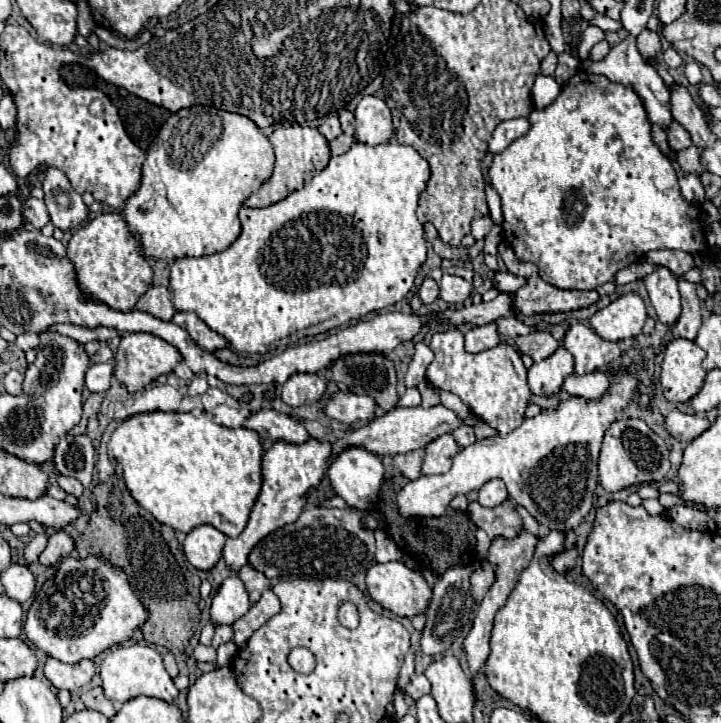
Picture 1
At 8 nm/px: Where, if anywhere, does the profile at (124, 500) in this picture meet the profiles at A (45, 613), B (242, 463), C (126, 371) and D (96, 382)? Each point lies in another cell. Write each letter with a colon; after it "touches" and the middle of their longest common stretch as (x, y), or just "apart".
A: touches (127, 580)
B: touches (142, 506)
C: apart
D: apart

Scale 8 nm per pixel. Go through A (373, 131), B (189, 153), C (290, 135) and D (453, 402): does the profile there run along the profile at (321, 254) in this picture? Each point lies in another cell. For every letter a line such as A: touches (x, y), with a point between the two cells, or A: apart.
A: touches (373, 145)
B: touches (222, 250)
C: touches (292, 192)
D: apart

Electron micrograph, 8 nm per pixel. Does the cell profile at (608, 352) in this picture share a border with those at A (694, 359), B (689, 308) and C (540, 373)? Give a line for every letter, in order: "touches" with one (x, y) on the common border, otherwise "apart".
A: apart
B: apart
C: touches (571, 356)

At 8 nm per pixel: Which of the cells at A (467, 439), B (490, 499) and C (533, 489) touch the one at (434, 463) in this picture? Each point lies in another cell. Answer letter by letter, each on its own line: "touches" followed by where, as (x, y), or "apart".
A: touches (455, 440)
B: apart
C: touches (444, 472)

